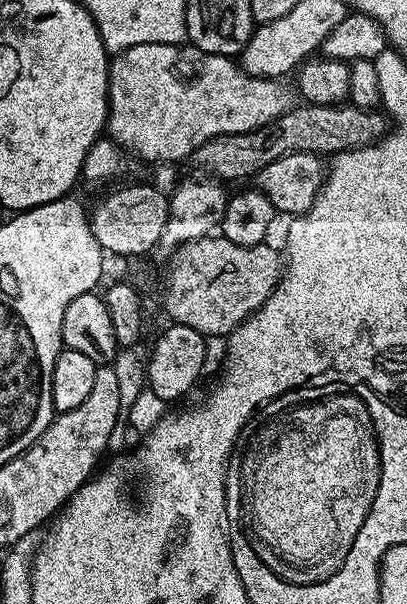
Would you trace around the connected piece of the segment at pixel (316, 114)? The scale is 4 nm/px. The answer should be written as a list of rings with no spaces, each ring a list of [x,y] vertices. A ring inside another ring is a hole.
[[[305,103],[290,107],[265,127],[247,133],[215,137],[204,143],[191,159],[205,170],[202,172],[218,180],[252,180],[260,171],[267,169],[271,161],[279,161],[279,157],[287,157],[291,153],[311,153],[332,157],[338,155],[340,151],[350,151],[378,143],[386,133],[387,119],[380,110],[352,105],[328,107],[318,103]]]

